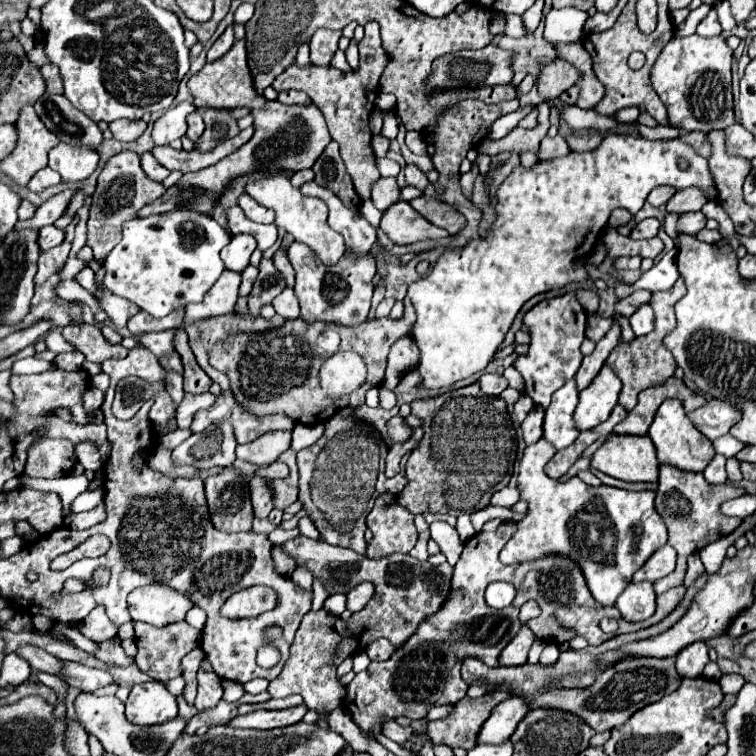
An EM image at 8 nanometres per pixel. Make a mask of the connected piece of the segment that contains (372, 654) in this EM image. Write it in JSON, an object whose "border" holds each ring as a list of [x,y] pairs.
{"border":[[[382,637],[382,639],[372,641],[372,645],[368,645],[368,649],[364,649],[364,651],[368,653],[368,657],[372,661],[384,661],[384,659],[388,659],[392,655],[392,645],[390,645],[390,641],[386,641]]]}

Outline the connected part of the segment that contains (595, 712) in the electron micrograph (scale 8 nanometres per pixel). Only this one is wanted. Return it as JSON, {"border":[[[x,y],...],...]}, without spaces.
{"border":[[[566,651],[560,653],[560,659],[554,665],[520,665],[520,667],[488,667],[480,659],[468,657],[462,663],[462,679],[468,685],[490,685],[492,691],[510,685],[512,697],[524,697],[530,709],[568,709],[568,713],[576,713],[580,719],[588,721],[596,733],[610,731],[622,725],[634,711],[650,705],[664,695],[672,693],[680,685],[680,675],[676,673],[672,657],[624,657],[624,661],[616,661],[612,669],[604,669],[600,677],[588,689],[564,689],[552,685],[556,677],[572,675],[572,673],[588,673],[592,669],[592,661],[598,655],[586,651]]]}

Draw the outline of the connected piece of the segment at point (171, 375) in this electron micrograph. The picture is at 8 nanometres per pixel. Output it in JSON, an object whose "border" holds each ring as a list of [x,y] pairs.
{"border":[[[166,371],[166,391],[170,393],[172,401],[174,401],[174,409],[180,405],[180,401],[184,399],[184,389],[182,389],[182,373],[176,371]]]}

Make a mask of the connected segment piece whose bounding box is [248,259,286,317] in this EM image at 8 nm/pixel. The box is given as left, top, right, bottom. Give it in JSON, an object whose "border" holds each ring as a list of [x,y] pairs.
{"border":[[[272,259],[260,261],[260,275],[256,279],[256,285],[252,287],[248,295],[248,313],[252,317],[260,315],[260,309],[264,305],[270,305],[272,299],[286,287],[284,277],[274,269]]]}

